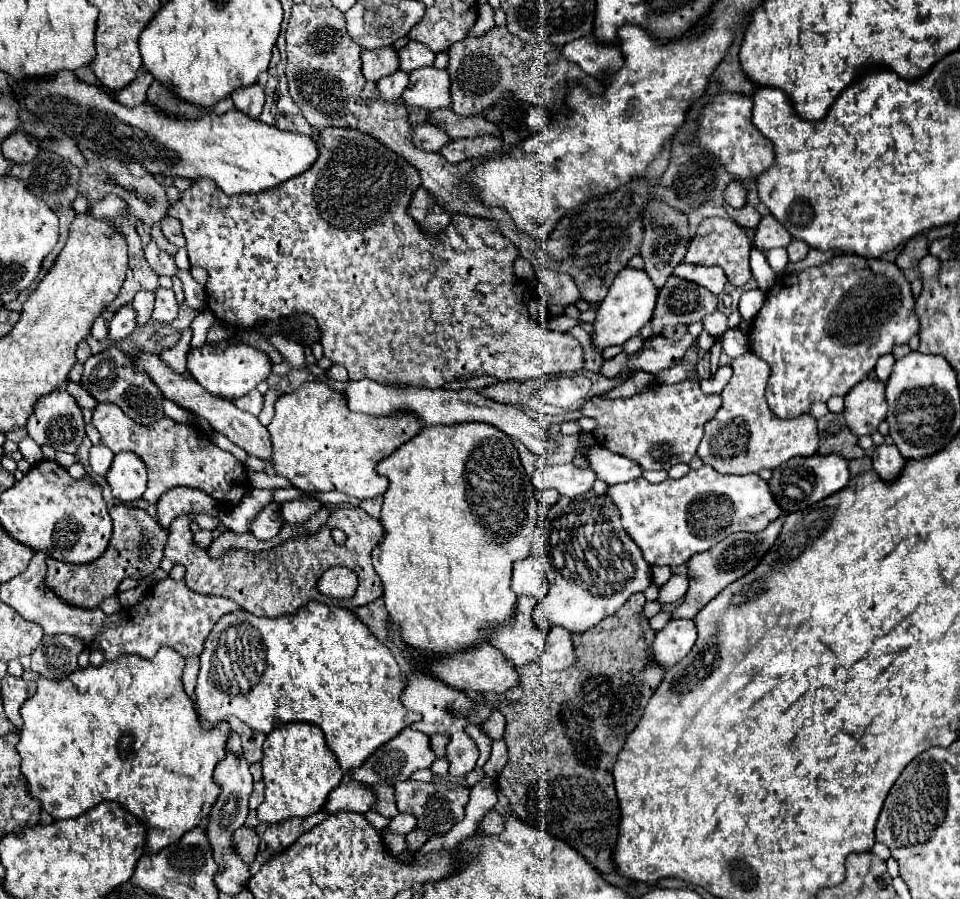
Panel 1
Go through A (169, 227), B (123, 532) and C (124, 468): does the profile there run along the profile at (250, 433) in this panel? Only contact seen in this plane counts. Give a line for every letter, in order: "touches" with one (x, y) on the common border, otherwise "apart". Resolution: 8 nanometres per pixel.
A: apart
B: apart
C: apart

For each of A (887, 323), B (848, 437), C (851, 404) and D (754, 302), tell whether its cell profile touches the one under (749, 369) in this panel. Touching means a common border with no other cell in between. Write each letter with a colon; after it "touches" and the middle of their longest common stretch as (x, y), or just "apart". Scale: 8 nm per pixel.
A: touches (765, 388)
B: touches (818, 435)
C: apart
D: apart

